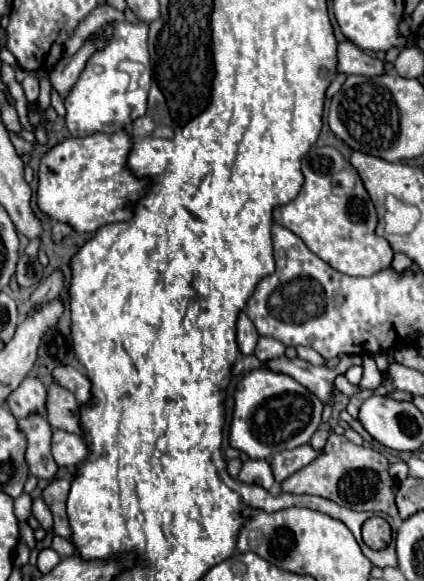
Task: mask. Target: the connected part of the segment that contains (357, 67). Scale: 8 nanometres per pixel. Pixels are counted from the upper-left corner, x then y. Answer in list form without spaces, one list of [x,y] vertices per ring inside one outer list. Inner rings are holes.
[[[350,41],[338,43],[338,71],[346,75],[382,75],[386,73],[384,61],[364,53]]]

